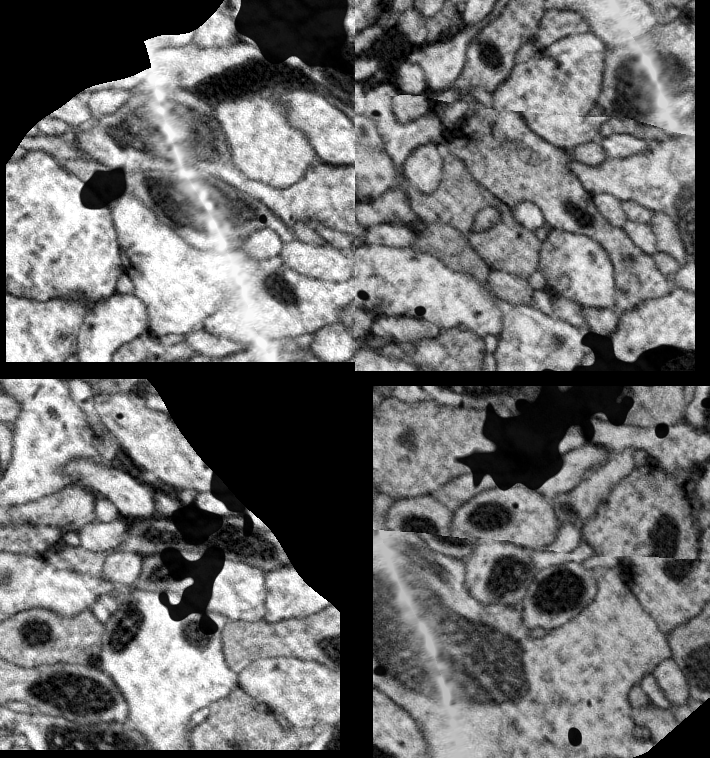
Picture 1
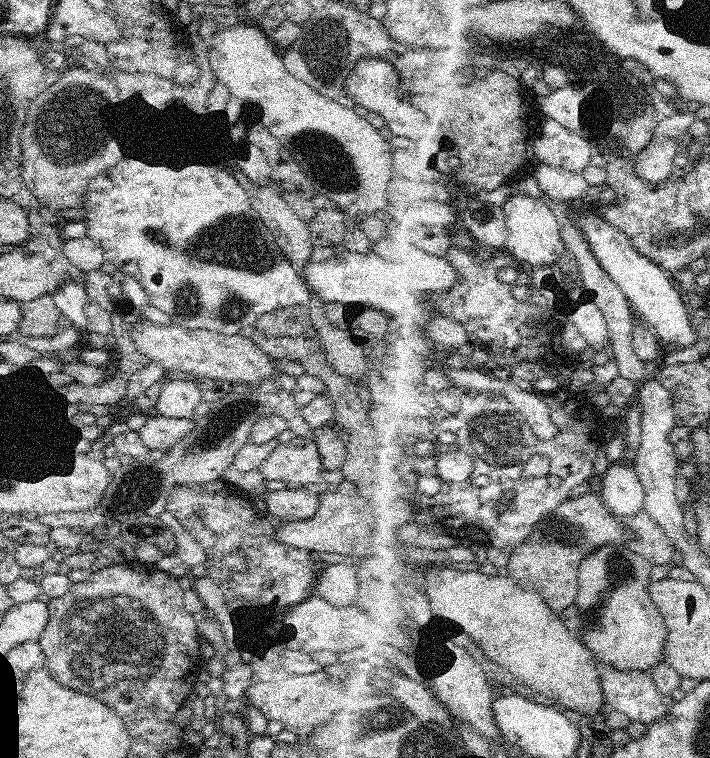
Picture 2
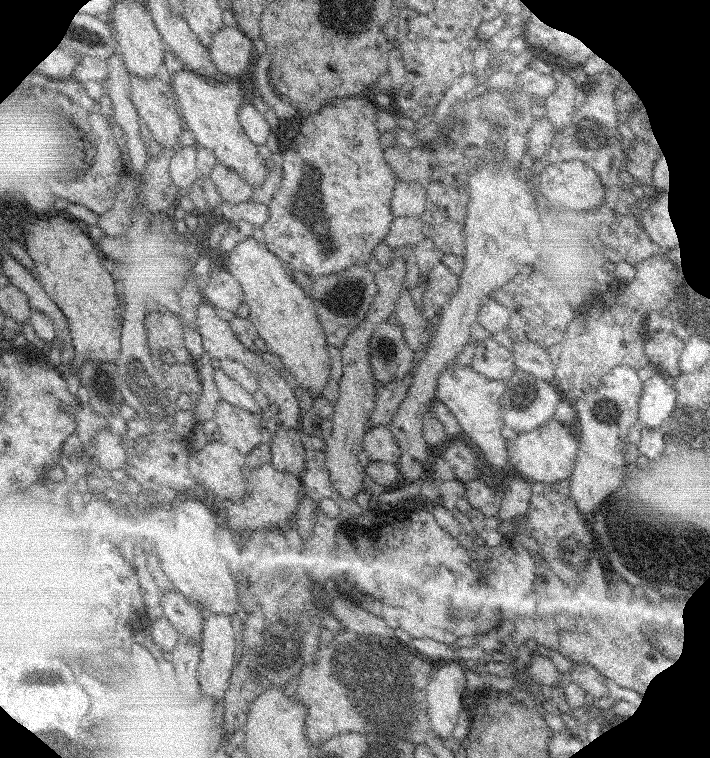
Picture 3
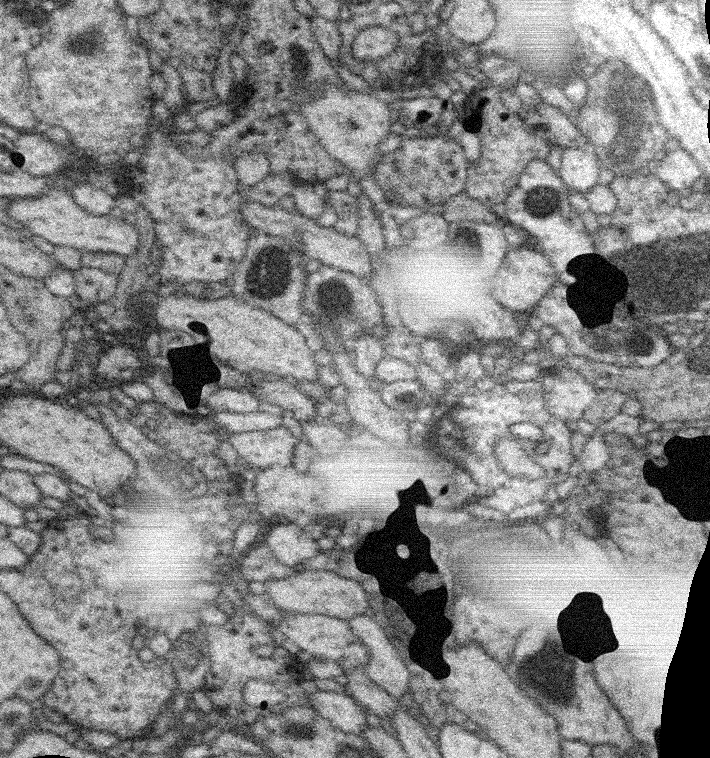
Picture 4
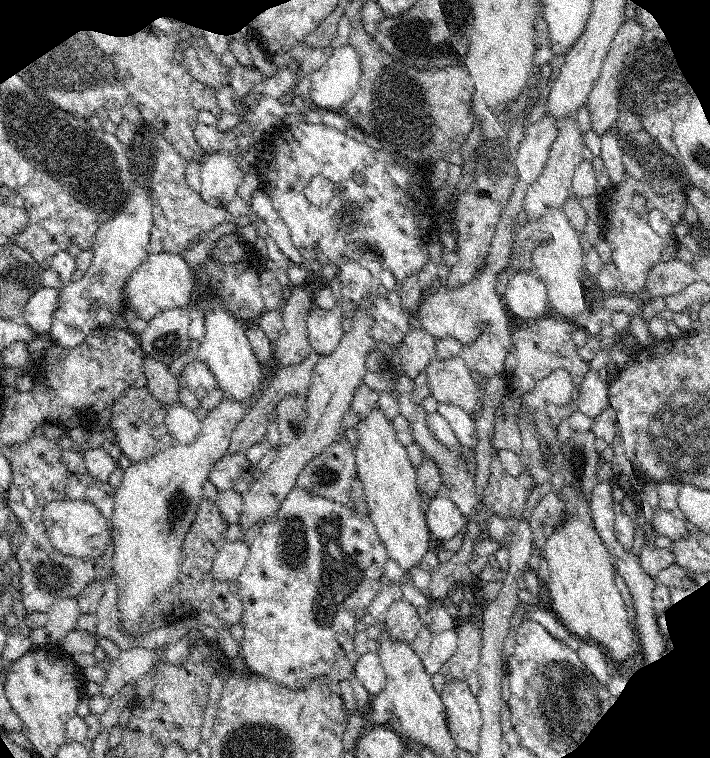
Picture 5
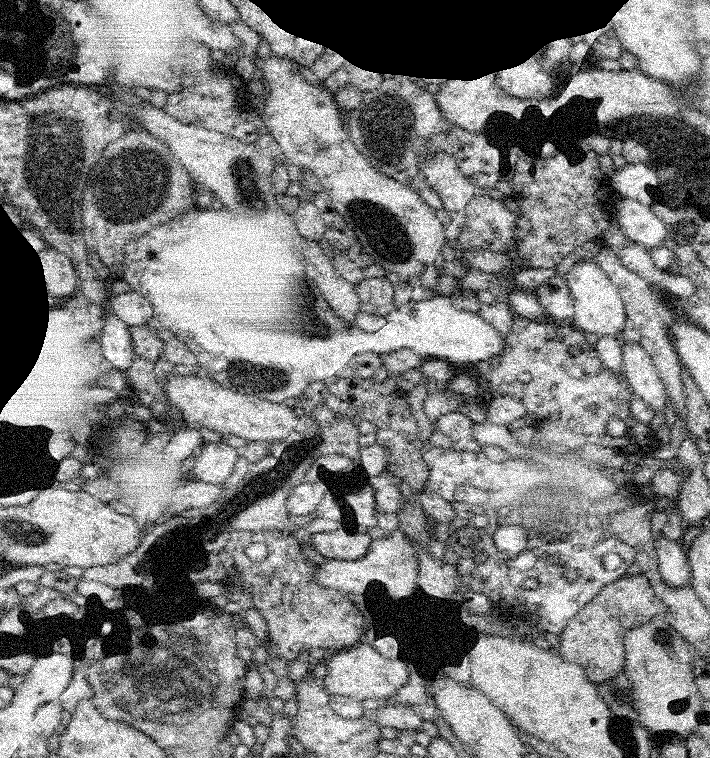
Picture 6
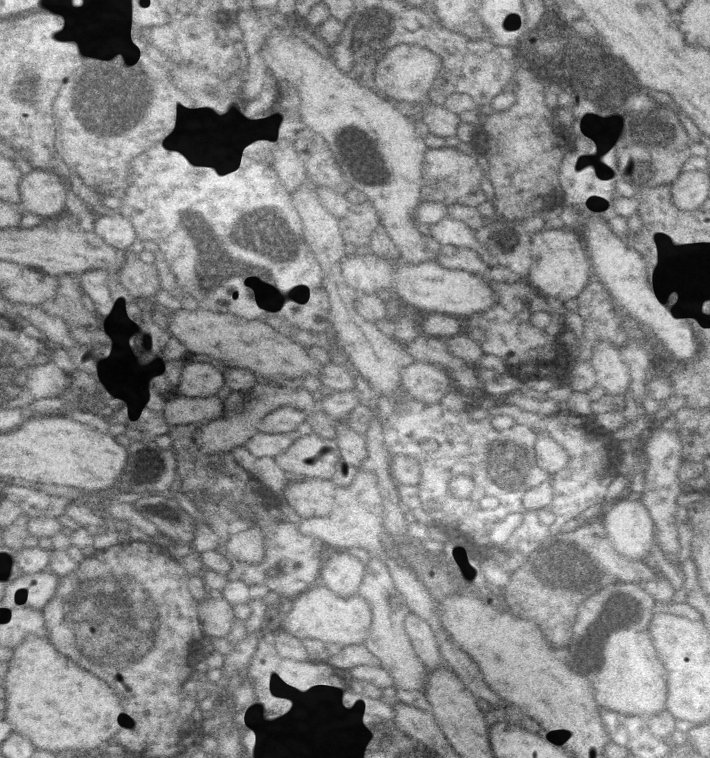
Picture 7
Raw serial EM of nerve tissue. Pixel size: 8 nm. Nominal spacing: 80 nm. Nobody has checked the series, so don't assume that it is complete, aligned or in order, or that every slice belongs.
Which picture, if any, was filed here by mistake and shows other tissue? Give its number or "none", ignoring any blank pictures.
1

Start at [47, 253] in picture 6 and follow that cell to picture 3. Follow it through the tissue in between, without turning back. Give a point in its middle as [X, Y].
[232, 52]

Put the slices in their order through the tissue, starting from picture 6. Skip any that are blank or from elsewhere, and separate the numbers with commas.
6, 2, 7, 5, 3, 4

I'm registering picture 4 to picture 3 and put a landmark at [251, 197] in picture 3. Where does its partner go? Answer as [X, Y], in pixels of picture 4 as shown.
[132, 256]

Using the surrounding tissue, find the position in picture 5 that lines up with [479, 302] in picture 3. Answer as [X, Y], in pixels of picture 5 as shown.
[194, 442]

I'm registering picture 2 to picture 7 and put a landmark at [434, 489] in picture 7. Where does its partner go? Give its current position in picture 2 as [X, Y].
[426, 471]

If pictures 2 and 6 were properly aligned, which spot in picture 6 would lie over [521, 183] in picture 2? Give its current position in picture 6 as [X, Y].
[592, 261]

